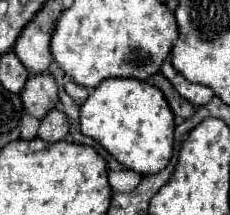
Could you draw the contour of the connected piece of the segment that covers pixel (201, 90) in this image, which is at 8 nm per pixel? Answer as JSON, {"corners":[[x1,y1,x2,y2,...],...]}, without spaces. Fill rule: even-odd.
{"corners":[[164,61,164,63,162,63,160,73,174,85,174,89,176,89,184,99,188,99,190,103,194,103,196,107,198,107,198,105,206,105,206,103,214,97,214,93,212,93,208,87,186,81,178,71,174,71,174,67,172,67,170,61]]}

